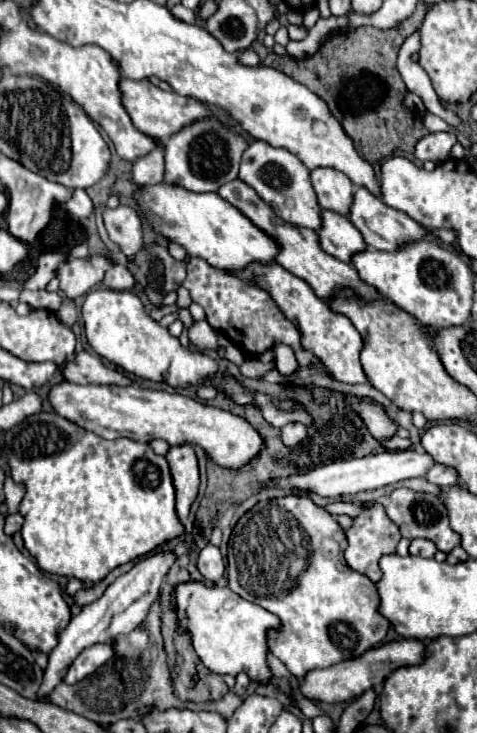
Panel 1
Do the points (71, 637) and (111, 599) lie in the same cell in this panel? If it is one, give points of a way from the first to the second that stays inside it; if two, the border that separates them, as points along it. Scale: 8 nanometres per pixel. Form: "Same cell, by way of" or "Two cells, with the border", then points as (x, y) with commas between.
Same cell, by way of (103, 605)

